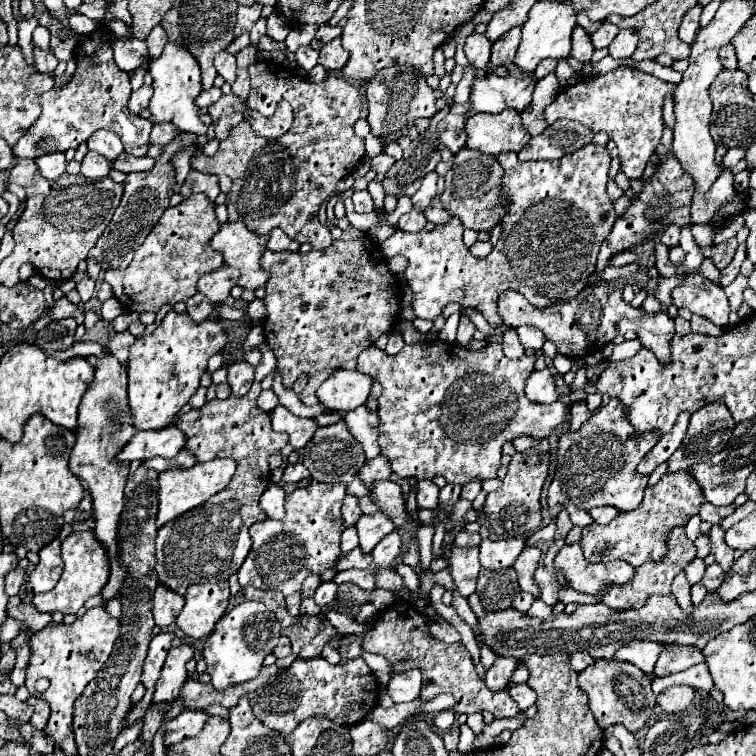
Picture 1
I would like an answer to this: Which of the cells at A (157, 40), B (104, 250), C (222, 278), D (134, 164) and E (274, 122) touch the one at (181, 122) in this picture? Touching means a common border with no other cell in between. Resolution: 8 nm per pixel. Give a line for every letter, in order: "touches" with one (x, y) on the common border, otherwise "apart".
A: touches (161, 52)
B: touches (189, 132)
C: apart
D: apart
E: apart

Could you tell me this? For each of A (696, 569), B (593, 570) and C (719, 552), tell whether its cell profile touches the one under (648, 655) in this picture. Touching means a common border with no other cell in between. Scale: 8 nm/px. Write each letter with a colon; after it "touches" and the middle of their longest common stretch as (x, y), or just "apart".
A: apart
B: apart
C: apart

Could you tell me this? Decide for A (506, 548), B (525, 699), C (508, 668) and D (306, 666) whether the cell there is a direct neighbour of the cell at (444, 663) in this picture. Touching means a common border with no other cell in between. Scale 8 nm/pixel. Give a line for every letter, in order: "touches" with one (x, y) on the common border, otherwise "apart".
A: apart
B: touches (513, 700)
C: touches (491, 689)
D: touches (350, 657)

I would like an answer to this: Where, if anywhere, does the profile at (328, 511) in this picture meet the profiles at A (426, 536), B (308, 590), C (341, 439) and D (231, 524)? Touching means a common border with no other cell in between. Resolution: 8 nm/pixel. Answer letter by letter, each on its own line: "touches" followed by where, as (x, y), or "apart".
A: apart
B: touches (304, 580)
C: touches (332, 482)
D: touches (251, 542)

